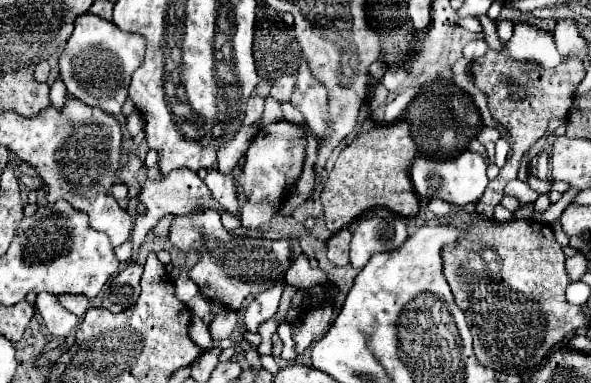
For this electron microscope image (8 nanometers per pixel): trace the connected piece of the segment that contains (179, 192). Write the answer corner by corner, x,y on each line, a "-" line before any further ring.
178,169
178,171
172,171
170,175
164,175
160,181
158,179
146,179
140,183
140,203
144,207
142,213
136,215
136,225
132,229
132,259
138,255
138,249
142,245
142,241
146,239
146,233
164,217
164,215
186,215
194,209
200,209
200,207
212,207
212,209
220,209
220,205
210,197
210,191
206,189
206,183
196,175
192,173
190,169

